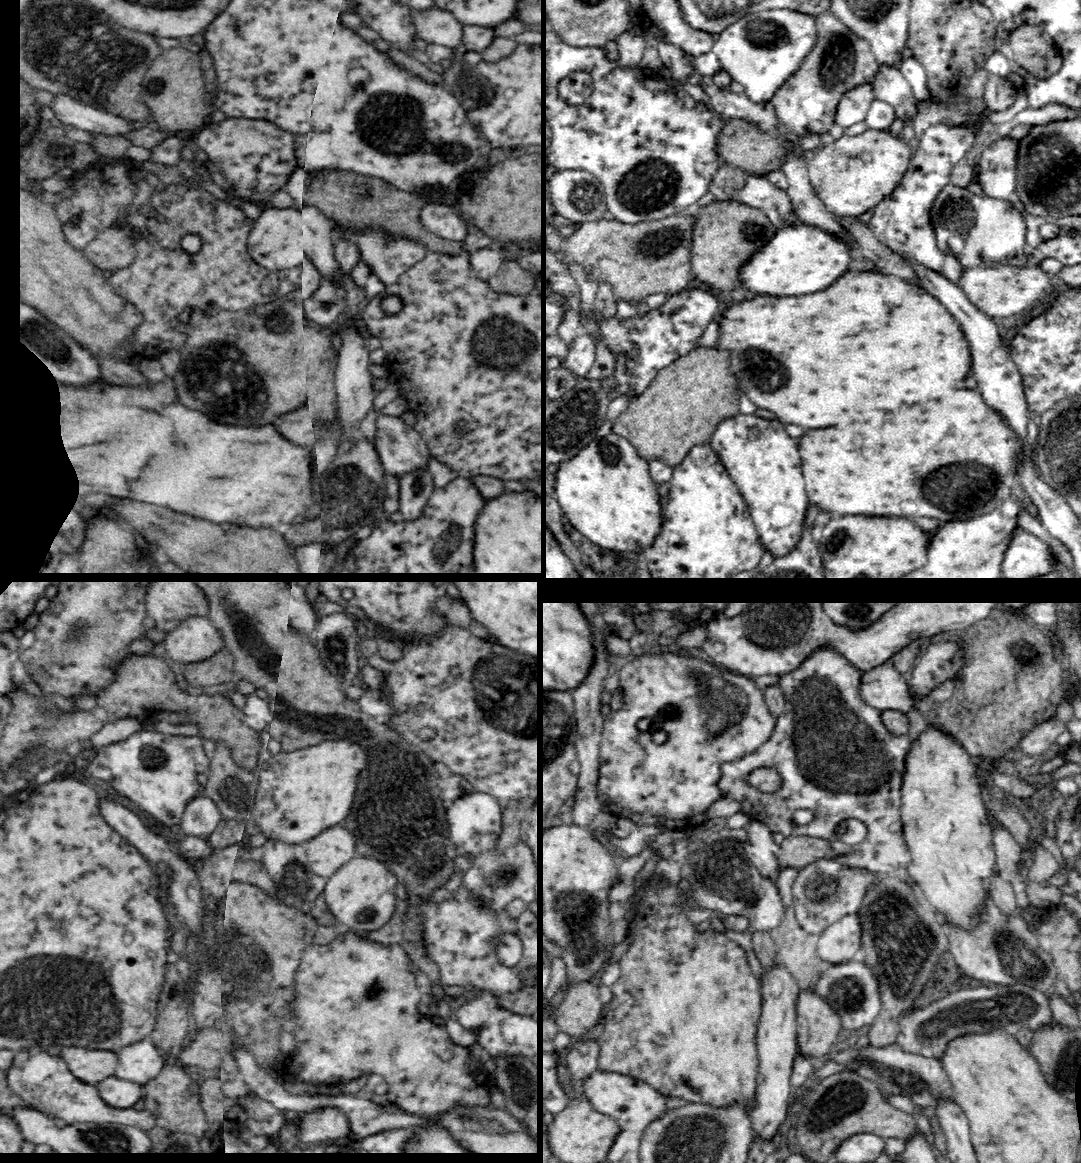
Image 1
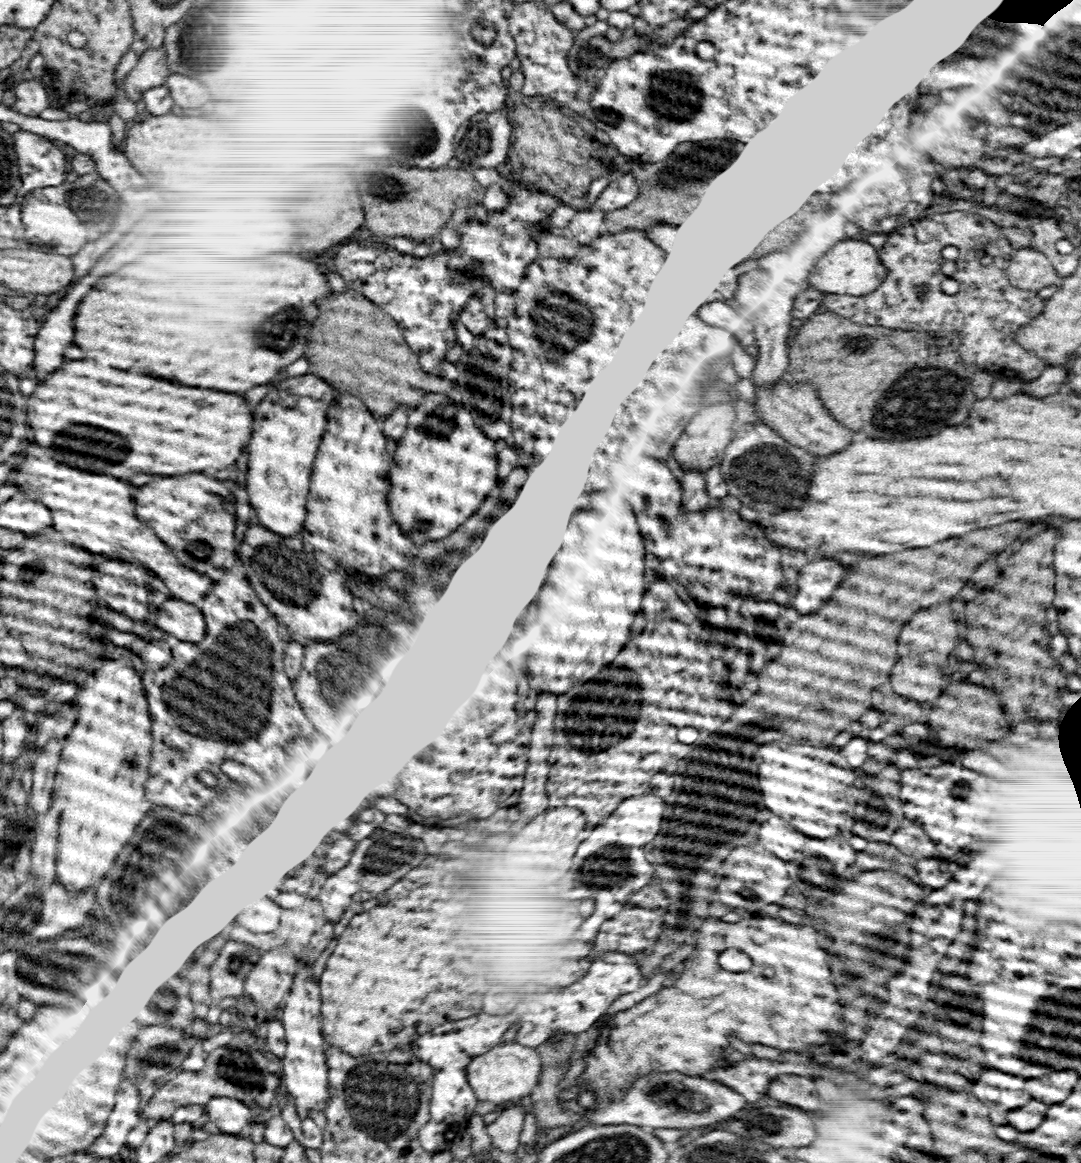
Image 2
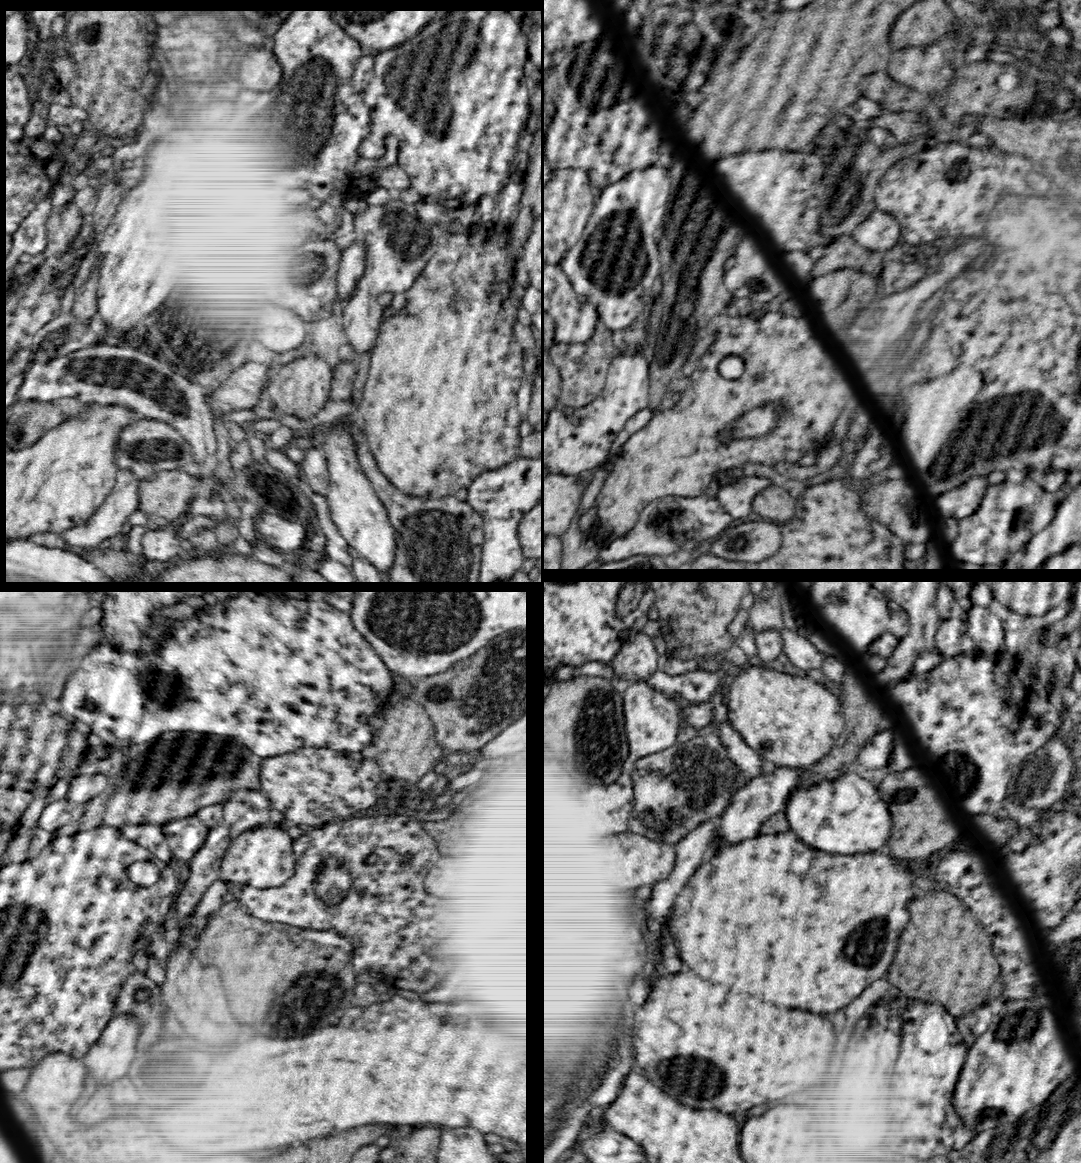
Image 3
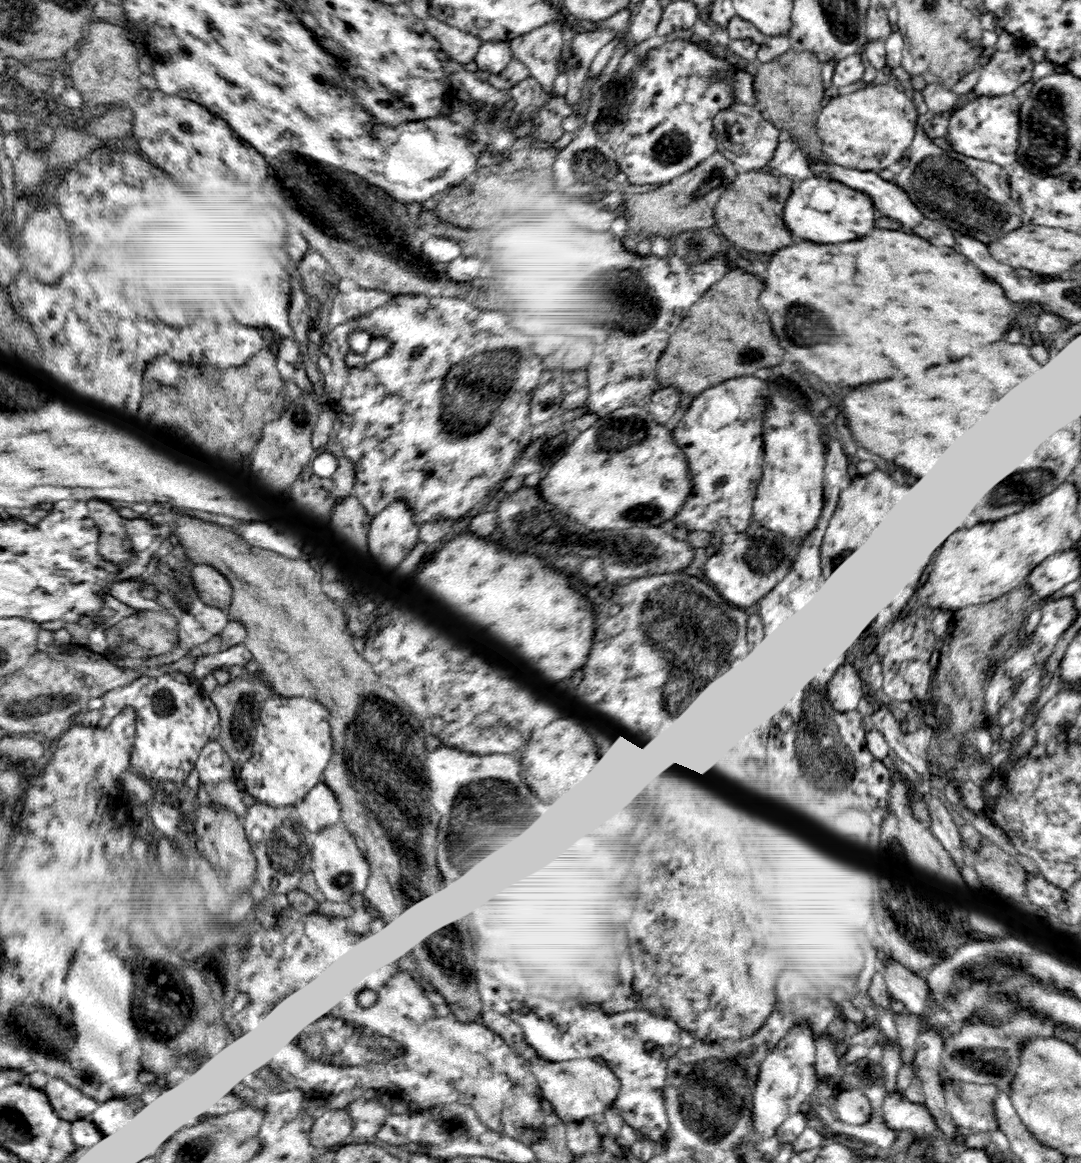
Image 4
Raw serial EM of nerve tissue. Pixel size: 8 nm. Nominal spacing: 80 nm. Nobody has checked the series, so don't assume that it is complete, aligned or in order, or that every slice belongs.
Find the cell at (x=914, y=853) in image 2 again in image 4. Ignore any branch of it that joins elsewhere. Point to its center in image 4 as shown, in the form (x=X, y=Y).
(x=214, y=763)

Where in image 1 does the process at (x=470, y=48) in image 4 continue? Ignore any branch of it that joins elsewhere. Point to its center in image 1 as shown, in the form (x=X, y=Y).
(x=435, y=26)

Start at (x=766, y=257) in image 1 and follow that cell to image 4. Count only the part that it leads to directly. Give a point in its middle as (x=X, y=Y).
(x=821, y=212)

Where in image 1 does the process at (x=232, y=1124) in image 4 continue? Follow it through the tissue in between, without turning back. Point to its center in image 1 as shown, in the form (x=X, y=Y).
(x=181, y=1114)

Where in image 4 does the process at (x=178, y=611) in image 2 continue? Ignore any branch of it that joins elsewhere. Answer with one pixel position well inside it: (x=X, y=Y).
(x=846, y=690)

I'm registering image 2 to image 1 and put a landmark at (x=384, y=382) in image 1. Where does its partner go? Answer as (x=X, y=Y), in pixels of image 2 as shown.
(x=733, y=366)

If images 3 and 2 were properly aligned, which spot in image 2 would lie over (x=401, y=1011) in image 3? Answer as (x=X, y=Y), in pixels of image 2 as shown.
(x=1021, y=402)

